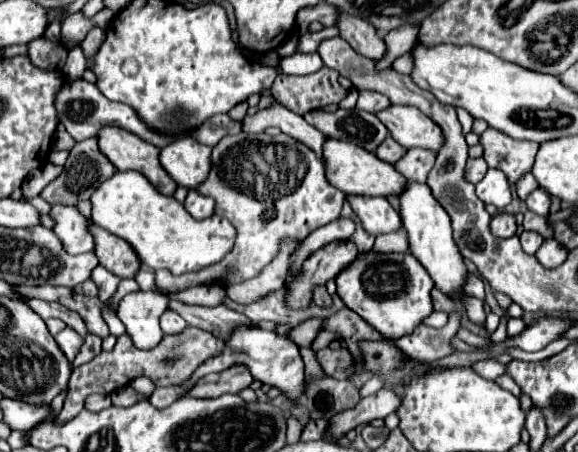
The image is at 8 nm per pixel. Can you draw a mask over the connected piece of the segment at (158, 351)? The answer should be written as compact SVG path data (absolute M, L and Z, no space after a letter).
M186 327L182 333L176 335L164 335L162 341L154 349L138 349L134 347L132 339L128 335L118 337L116 347L110 353L100 353L90 363L84 363L80 367L74 367L70 383L68 383L68 395L64 401L62 411L56 417L56 425L64 425L74 415L78 415L84 409L84 399L88 393L112 393L116 389L122 389L130 383L134 377L148 377L156 387L172 387L182 385L190 379L190 375L212 355L212 333L198 329L198 327Z

